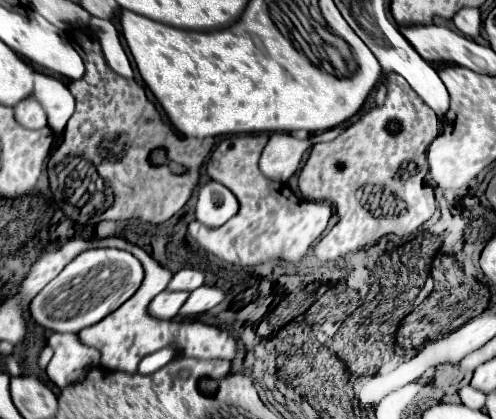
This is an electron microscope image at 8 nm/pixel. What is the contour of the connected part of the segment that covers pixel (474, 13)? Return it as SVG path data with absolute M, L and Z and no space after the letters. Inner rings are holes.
M460 9L456 15L454 15L454 25L458 27L460 33L464 33L466 37L478 37L480 35L480 11L478 9Z

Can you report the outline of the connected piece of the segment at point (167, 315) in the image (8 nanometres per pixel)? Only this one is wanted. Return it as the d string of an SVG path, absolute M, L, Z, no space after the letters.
M162 291L150 303L150 315L158 319L174 319L180 311L180 305L190 297L188 291Z

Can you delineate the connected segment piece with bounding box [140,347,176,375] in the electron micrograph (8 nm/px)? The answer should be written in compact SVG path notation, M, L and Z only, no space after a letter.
M166 347L166 349L160 349L156 353L150 353L146 355L142 361L140 361L140 373L142 375L150 375L154 371L158 371L160 367L164 367L166 363L170 363L176 355L176 349L174 347Z

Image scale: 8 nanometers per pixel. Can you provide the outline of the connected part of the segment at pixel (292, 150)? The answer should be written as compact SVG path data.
M336 127L322 135L310 135L308 139L296 139L290 133L272 133L260 155L260 171L274 181L286 183L302 165L302 155L314 143L330 141L346 130Z

